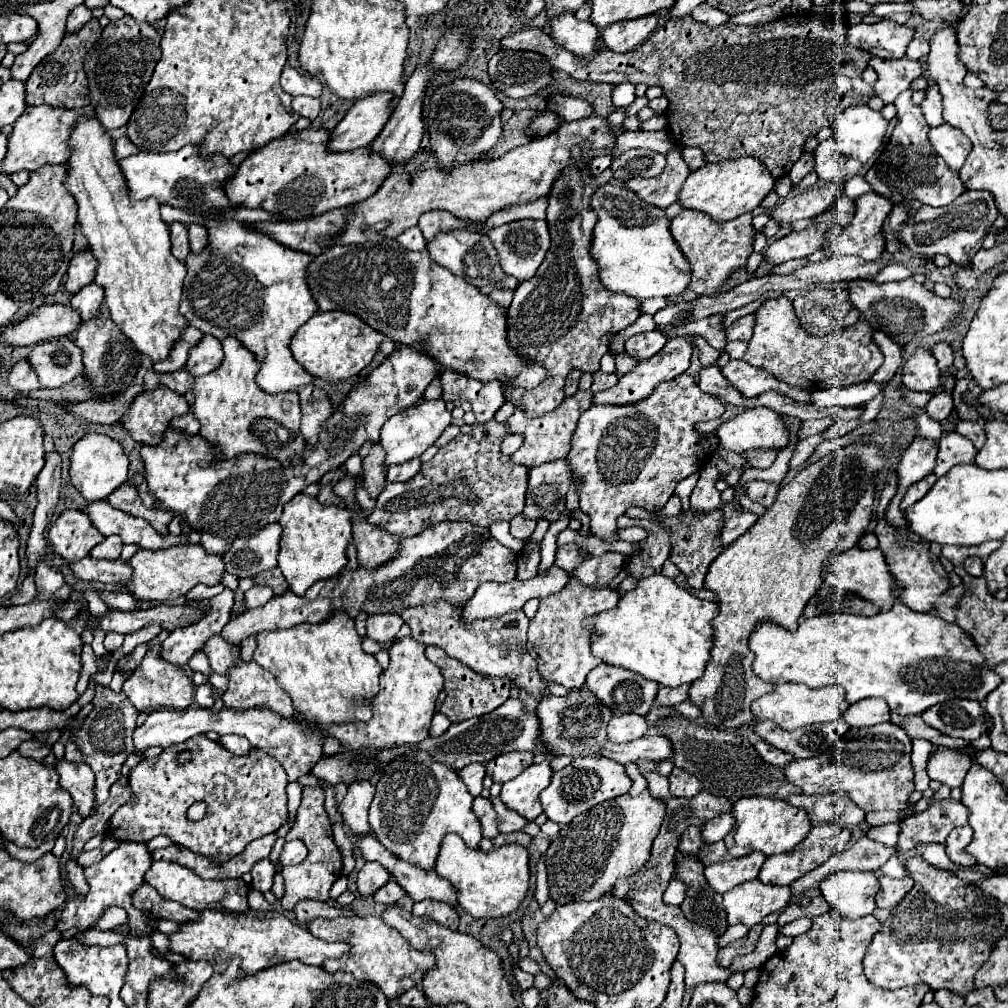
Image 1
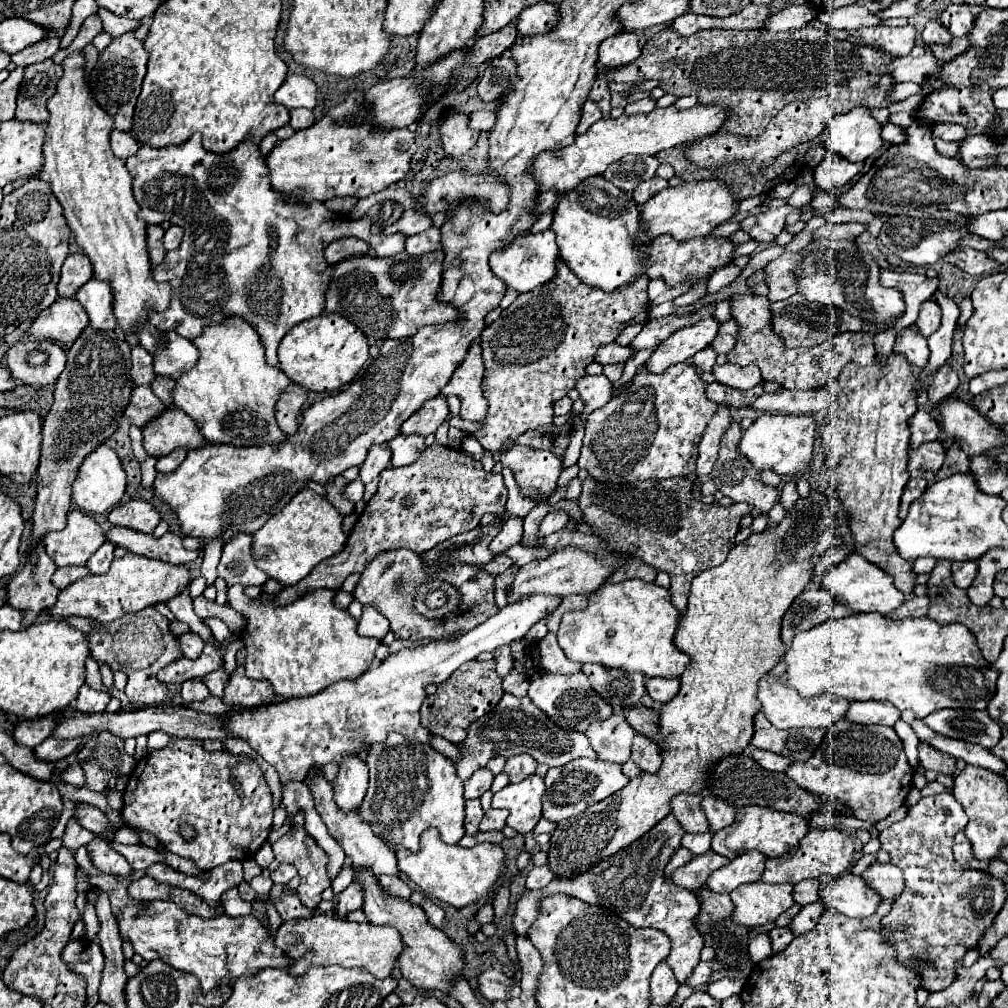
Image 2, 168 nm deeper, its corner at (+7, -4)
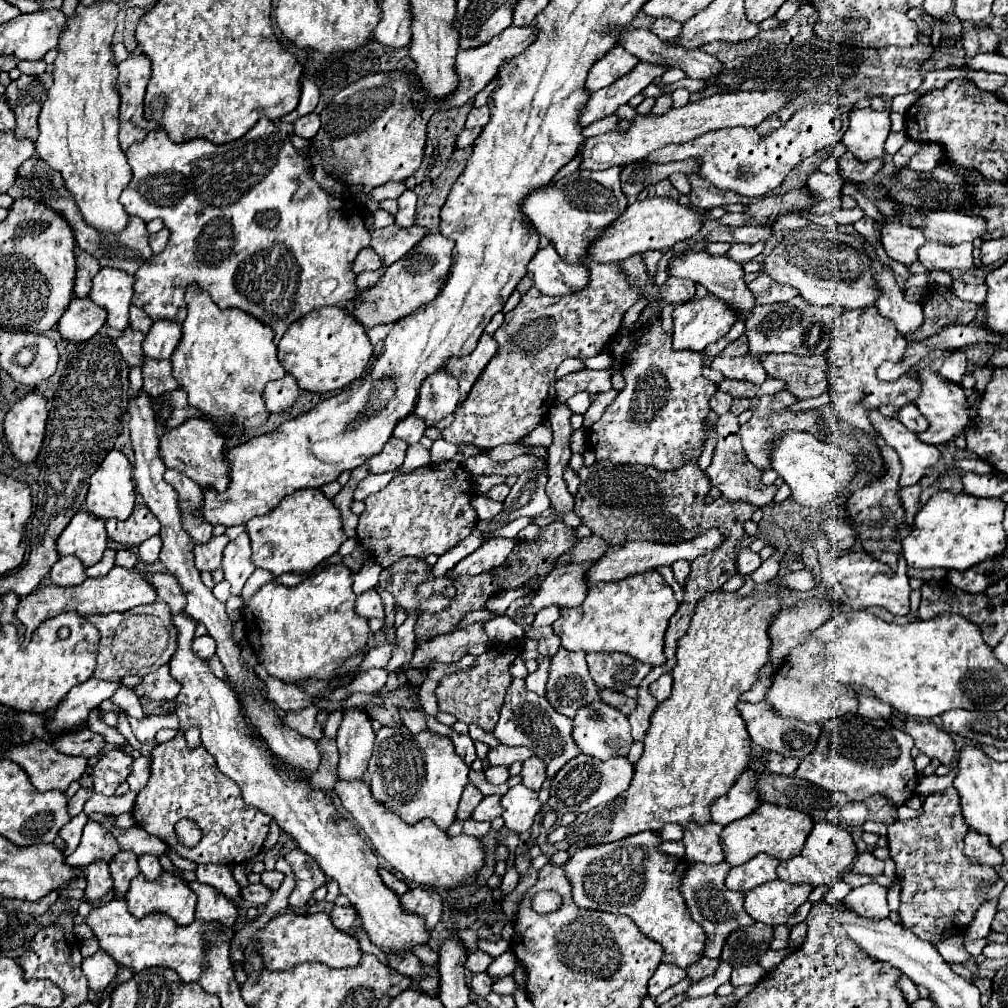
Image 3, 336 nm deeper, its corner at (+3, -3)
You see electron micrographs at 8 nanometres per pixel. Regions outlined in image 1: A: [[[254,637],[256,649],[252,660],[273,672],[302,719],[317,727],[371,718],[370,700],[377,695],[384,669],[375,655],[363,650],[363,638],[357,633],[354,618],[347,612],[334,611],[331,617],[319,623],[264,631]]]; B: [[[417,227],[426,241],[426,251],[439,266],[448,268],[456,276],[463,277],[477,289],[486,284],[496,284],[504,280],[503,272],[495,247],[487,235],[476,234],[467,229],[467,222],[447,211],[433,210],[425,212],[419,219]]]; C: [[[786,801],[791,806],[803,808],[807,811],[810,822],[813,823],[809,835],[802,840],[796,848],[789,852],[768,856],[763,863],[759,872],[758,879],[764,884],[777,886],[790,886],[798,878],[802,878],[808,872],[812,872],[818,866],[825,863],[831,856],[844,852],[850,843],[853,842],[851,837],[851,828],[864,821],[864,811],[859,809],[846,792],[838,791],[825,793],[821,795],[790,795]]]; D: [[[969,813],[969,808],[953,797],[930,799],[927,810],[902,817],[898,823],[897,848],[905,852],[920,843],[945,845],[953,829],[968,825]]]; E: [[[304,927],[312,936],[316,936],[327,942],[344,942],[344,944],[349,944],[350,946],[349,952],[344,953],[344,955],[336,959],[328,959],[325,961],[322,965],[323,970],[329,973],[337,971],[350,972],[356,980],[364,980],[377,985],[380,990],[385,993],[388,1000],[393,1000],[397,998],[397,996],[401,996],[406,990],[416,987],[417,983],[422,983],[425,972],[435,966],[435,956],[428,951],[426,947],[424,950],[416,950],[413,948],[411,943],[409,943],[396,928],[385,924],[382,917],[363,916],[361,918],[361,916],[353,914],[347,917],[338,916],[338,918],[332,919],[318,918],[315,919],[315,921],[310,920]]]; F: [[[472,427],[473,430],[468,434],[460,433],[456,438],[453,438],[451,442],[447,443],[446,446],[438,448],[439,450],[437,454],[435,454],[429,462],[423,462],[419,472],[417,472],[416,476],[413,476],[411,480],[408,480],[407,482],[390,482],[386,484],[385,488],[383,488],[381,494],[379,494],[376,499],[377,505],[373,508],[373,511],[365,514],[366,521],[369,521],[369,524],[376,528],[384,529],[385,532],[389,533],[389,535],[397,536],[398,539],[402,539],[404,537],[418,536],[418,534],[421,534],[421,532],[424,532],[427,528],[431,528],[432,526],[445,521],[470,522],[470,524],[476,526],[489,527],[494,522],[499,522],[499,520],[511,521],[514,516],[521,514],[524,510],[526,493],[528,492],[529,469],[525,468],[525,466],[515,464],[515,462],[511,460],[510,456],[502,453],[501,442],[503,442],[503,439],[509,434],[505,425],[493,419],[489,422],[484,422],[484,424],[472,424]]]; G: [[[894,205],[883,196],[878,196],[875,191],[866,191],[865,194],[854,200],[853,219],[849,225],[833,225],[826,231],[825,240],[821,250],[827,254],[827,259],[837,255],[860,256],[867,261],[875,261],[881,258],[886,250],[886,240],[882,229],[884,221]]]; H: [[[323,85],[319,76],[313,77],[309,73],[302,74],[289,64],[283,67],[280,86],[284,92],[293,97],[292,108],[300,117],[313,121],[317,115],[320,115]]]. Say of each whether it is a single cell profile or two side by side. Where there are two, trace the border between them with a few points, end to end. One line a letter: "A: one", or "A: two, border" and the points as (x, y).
A: one
B: two, border (466, 228), (441, 231), (434, 238), (426, 242)
C: two, border (813, 824), (818, 822), (838, 822), (850, 828)
D: one
E: one
F: one
G: one
H: two, border (293, 97), (296, 95), (309, 95), (319, 98)

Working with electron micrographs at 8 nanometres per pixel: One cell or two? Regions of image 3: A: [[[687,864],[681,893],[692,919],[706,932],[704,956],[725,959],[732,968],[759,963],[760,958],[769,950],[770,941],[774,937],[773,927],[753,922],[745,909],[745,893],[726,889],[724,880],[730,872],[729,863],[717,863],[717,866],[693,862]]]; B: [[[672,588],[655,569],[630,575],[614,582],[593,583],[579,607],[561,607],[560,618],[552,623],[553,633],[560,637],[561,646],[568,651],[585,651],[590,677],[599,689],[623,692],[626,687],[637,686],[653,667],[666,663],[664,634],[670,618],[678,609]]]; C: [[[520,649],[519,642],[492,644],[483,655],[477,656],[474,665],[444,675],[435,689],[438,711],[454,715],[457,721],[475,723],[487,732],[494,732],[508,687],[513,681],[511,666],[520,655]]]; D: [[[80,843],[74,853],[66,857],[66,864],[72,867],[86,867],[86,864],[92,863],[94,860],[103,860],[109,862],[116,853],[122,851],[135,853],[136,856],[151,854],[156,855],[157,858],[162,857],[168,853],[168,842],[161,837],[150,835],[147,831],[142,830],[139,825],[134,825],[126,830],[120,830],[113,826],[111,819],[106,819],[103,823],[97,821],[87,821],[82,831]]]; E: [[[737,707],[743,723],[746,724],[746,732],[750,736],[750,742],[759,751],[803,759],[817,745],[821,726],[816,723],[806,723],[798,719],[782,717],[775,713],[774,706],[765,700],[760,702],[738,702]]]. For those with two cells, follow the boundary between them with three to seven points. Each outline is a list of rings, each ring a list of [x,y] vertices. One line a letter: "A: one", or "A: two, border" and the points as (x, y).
A: two, border (753, 924), (745, 929), (735, 930), (726, 939), (720, 953), (721, 957)
B: two, border (587, 653), (624, 652), (631, 657), (648, 663), (652, 667)
C: one
D: two, border (101, 824), (108, 829), (121, 849)
E: one

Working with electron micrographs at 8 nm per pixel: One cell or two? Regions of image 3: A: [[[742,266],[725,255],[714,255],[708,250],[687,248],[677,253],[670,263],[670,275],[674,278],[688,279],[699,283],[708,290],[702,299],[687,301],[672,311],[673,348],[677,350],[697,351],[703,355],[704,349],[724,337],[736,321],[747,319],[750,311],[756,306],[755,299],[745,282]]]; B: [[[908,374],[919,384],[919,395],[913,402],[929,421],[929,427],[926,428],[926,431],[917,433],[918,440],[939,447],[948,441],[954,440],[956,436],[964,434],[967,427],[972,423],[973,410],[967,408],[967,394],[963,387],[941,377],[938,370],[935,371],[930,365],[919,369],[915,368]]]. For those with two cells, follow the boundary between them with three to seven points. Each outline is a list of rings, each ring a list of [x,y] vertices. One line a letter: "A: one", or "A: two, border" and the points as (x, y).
A: two, border (708, 293), (710, 292), (725, 301), (736, 311), (739, 317)
B: one

